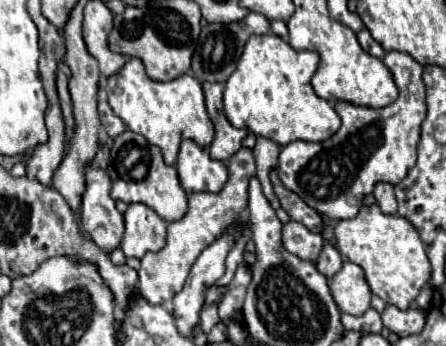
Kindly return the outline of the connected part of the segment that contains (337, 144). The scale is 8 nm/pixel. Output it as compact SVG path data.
M390 51L390 55L386 53L384 65L392 71L400 91L392 105L370 109L338 101L334 109L342 119L342 127L336 135L322 143L294 141L280 151L278 171L282 185L286 185L304 203L314 207L318 213L328 215L330 219L352 219L358 215L364 195L372 193L376 183L386 181L396 185L416 165L420 125L426 117L422 65L400 51Z

